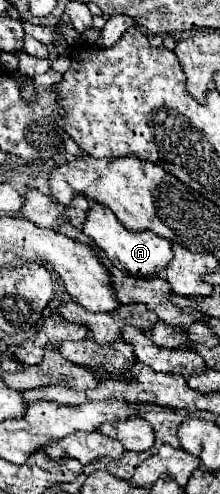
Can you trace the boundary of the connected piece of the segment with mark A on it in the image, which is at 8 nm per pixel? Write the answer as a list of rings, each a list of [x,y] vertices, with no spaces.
[[[91,202],[89,212],[87,212],[87,220],[83,224],[83,234],[89,236],[115,262],[117,268],[121,268],[123,272],[129,272],[133,276],[153,276],[159,268],[167,266],[167,262],[173,258],[173,250],[171,250],[169,240],[165,240],[149,230],[143,230],[143,232],[127,230],[117,220],[117,216],[109,208],[105,208],[105,204]]]

